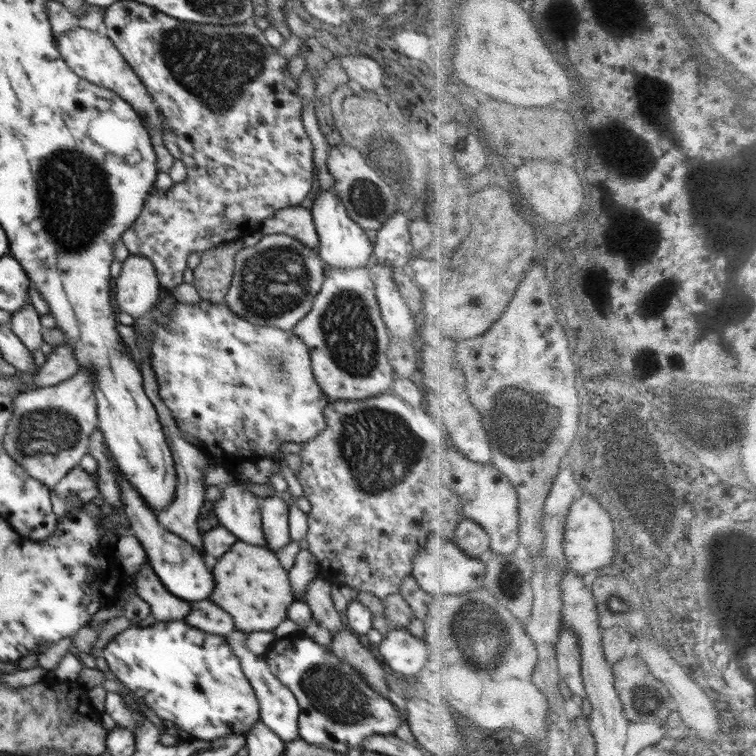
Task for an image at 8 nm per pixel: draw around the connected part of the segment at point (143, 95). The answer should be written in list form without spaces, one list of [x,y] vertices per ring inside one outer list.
[[[78,27],[64,33],[56,39],[56,45],[66,64],[80,77],[88,82],[104,86],[113,90],[122,101],[130,103],[137,112],[142,112],[154,126],[158,136],[163,136],[161,116],[157,106],[153,103],[148,89],[142,84],[133,68],[126,62],[122,53],[114,46],[107,36],[100,36],[96,31]]]

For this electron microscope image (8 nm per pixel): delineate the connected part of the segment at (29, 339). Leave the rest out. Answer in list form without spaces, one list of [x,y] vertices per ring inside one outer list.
[[[28,301],[22,310],[11,314],[8,325],[12,333],[18,336],[22,344],[30,350],[30,354],[34,354],[36,350],[40,349],[40,345],[43,343],[44,329],[41,326],[40,315],[38,315],[31,301]]]

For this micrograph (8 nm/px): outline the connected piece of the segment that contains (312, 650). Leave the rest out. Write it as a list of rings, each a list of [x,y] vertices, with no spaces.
[[[301,634],[276,638],[264,654],[270,670],[290,689],[297,698],[301,713],[298,719],[299,736],[303,741],[312,745],[320,745],[339,753],[346,753],[354,746],[360,746],[361,742],[373,734],[387,735],[390,733],[405,733],[405,713],[398,709],[392,701],[384,698],[366,684],[363,676],[354,670],[348,663],[333,652],[330,653],[324,645],[302,640]]]

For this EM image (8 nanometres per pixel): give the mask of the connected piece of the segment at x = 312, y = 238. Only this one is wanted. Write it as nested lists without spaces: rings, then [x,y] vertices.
[[[302,205],[277,210],[270,218],[263,221],[260,232],[262,235],[290,235],[315,250],[319,246],[319,236],[311,210]]]

